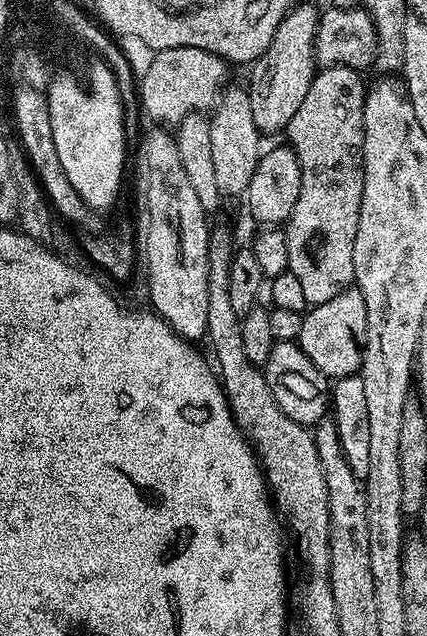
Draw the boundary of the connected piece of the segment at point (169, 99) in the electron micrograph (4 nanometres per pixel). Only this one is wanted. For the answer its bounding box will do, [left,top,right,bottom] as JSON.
[140,48,227,128]

